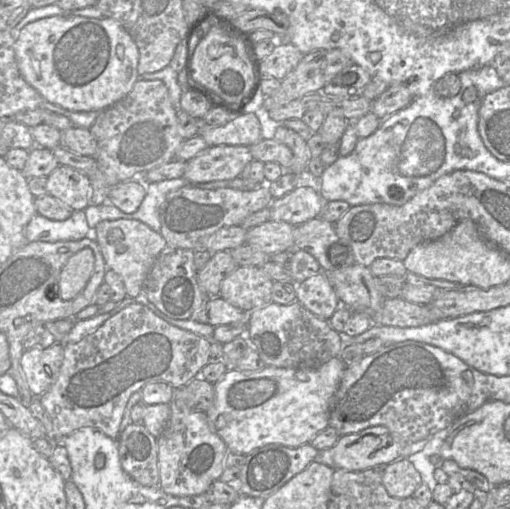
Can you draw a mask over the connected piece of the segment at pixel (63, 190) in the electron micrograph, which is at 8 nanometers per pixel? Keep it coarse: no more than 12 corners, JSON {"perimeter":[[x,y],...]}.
{"perimeter":[[59,165],[47,193],[73,211],[90,204],[90,181]]}

